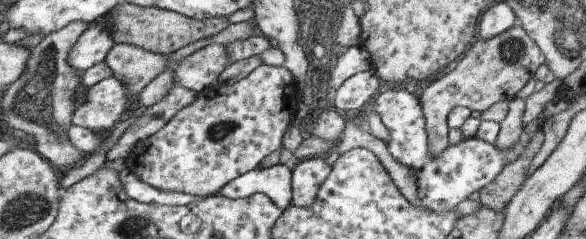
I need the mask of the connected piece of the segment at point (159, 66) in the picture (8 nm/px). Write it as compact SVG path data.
M115 44L107 53L104 62L112 69L115 77L129 89L128 112L134 109L134 102L143 88L167 69L167 56L127 44Z

